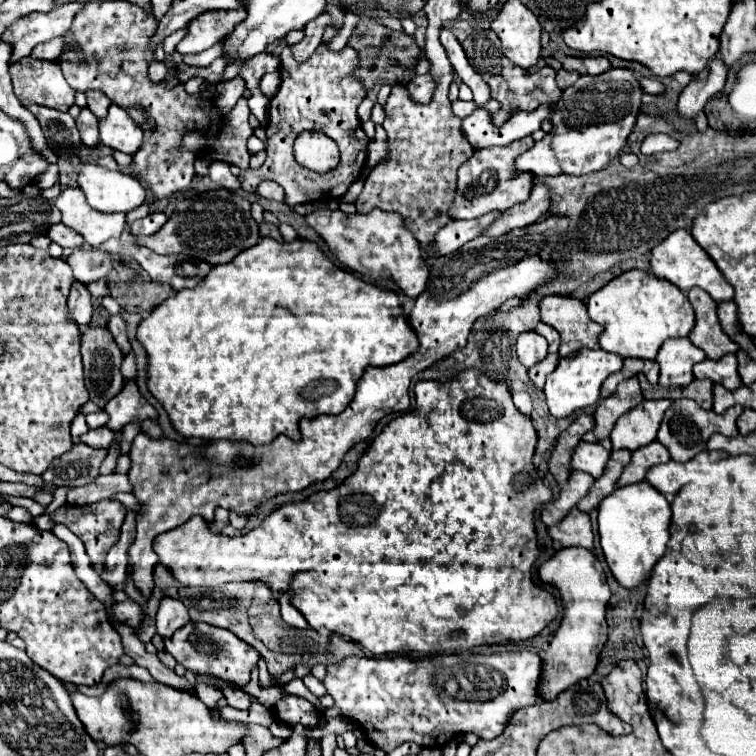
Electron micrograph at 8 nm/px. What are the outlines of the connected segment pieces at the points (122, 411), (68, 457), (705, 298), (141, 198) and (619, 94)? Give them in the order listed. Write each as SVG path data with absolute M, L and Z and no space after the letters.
M135 379L125 381L121 393L117 393L117 397L109 399L103 411L109 415L107 427L113 429L115 433L121 431L133 419L157 417L155 407L141 395Z
M77 443L67 453L53 459L41 477L55 485L87 485L99 477L99 467L105 457L107 449L93 449L85 443Z
M695 287L687 297L697 315L695 329L689 335L693 345L703 349L709 359L721 359L725 353L737 353L739 345L721 329L721 323L717 321L717 303L709 297L709 293Z
M83 163L77 183L87 203L101 213L129 213L143 205L147 197L145 187L133 175L109 171L97 163Z
M611 67L609 71L605 71L597 77L589 77L589 75L579 77L579 81L575 85L571 85L569 89L563 91L563 95L559 99L559 109L551 121L553 123L551 133L545 139L537 141L529 151L525 151L523 155L517 157L517 169L531 171L535 177L561 175L561 173L587 175L587 173L605 169L611 163L611 159L621 155L623 149L627 147L627 139L633 133L635 121L637 121L637 115L641 109L641 97L643 97L643 87L631 69Z

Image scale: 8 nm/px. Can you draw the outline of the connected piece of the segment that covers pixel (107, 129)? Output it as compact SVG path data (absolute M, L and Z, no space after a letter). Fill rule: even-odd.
M111 105L107 117L99 119L99 139L111 149L133 155L143 141L143 129L137 125L133 113L119 105Z

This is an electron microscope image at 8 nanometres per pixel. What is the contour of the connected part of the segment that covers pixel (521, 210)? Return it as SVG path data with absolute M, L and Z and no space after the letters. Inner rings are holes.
M539 183L533 187L531 197L527 201L523 201L521 205L513 205L513 209L507 209L503 217L495 221L485 235L499 237L515 227L531 225L545 215L545 209L549 209L549 187L545 183Z

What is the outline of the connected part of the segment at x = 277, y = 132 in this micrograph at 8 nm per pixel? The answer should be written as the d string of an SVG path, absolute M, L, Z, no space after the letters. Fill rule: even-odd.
M321 43L317 51L303 63L297 63L293 57L293 47L287 45L281 57L281 87L269 99L267 109L267 159L259 169L245 169L239 173L239 181L243 191L253 193L257 185L265 179L279 183L285 189L285 201L293 207L299 203L311 201L333 201L345 195L349 185L359 179L365 161L367 161L367 145L369 139L361 127L357 117L357 107L361 99L367 95L363 81L355 77L355 67L359 63L359 55L353 47L345 47L341 51L333 51L327 43ZM305 131L321 131L333 141L337 141L341 151L341 161L337 171L329 173L313 173L301 167L293 157L293 141Z

